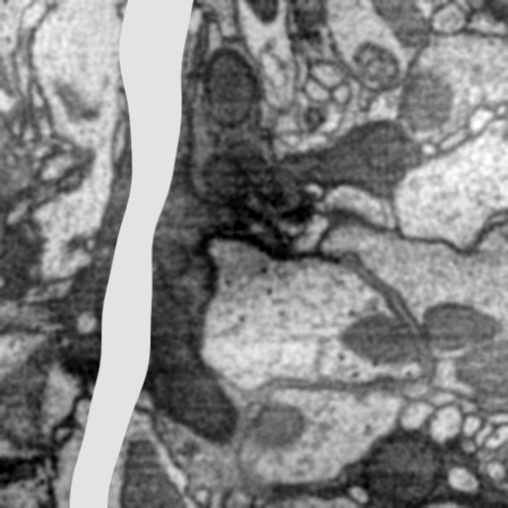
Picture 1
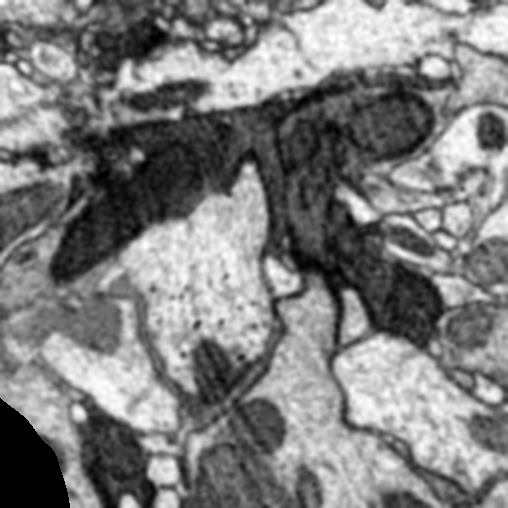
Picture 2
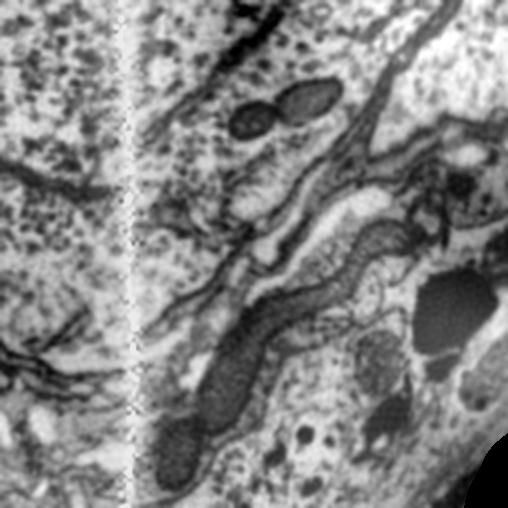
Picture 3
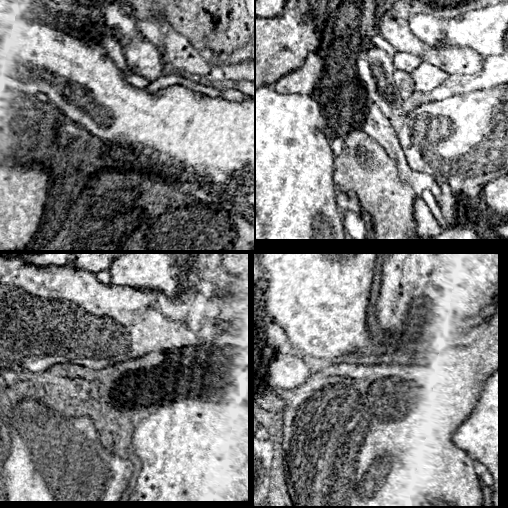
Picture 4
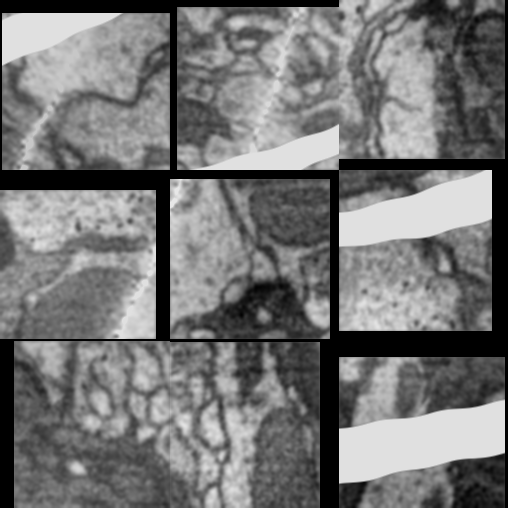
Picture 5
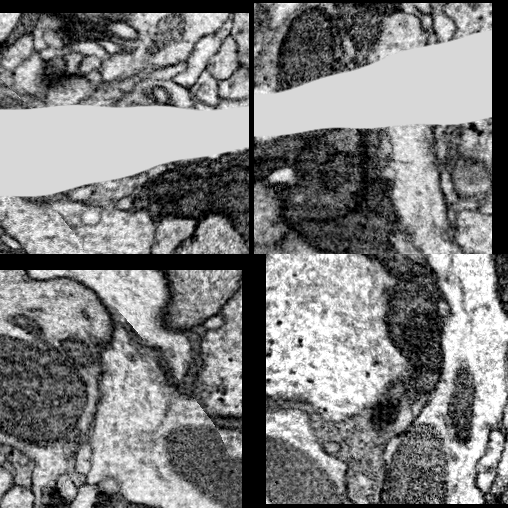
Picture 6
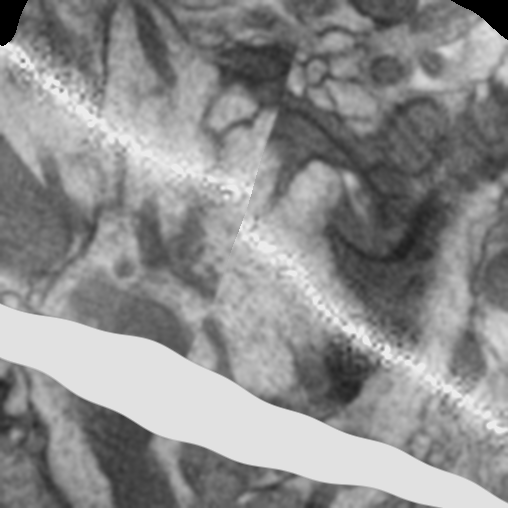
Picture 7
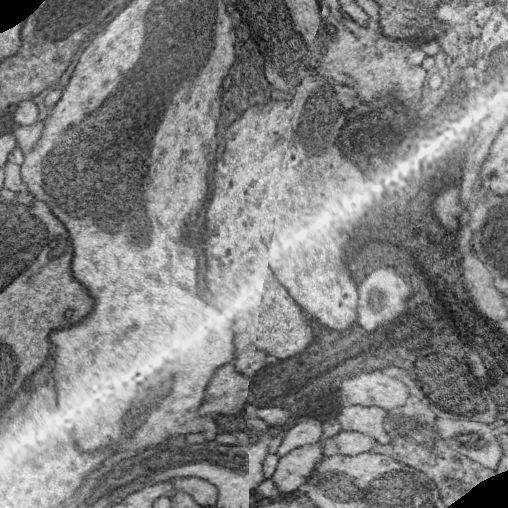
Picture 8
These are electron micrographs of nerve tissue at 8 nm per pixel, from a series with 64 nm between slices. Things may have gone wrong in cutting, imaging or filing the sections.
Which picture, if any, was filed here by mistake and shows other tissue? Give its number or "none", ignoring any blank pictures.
3

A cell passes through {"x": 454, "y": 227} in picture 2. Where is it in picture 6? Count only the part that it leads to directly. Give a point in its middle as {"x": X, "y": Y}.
{"x": 223, "y": 64}

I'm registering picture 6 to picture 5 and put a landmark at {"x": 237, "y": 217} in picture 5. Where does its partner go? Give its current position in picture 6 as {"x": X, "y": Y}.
{"x": 99, "y": 400}

